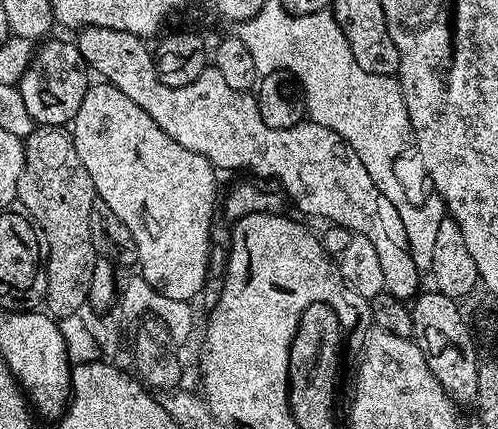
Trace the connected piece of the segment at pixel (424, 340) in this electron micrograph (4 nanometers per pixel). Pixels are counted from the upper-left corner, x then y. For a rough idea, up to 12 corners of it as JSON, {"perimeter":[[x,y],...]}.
{"perimeter":[[455,299],[411,301],[415,340],[445,384],[478,382],[478,340]]}

